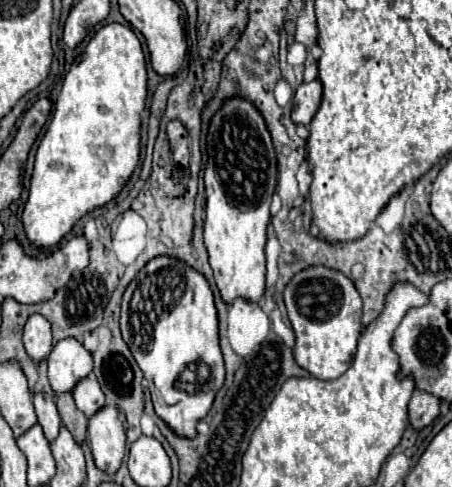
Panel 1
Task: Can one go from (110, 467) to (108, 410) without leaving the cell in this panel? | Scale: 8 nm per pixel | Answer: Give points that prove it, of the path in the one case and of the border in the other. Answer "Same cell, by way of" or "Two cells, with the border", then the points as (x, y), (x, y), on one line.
Same cell, by way of (115, 457)

